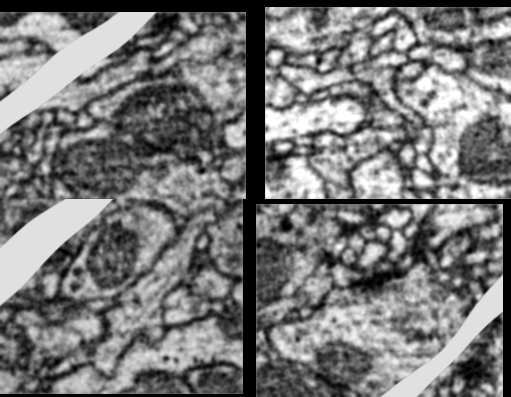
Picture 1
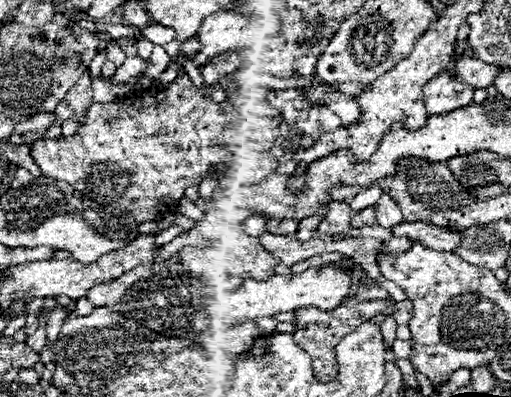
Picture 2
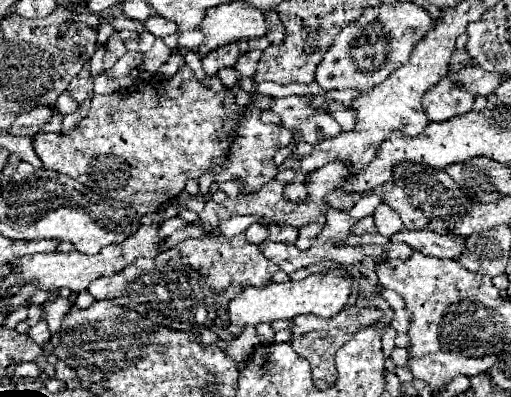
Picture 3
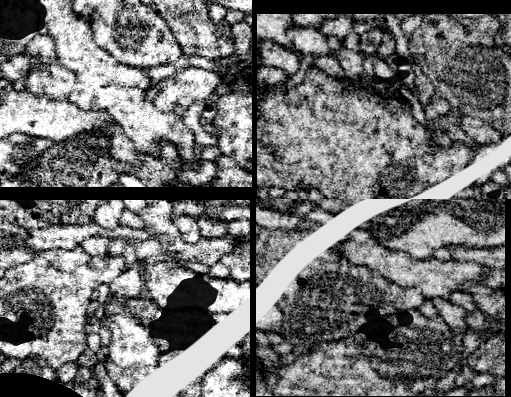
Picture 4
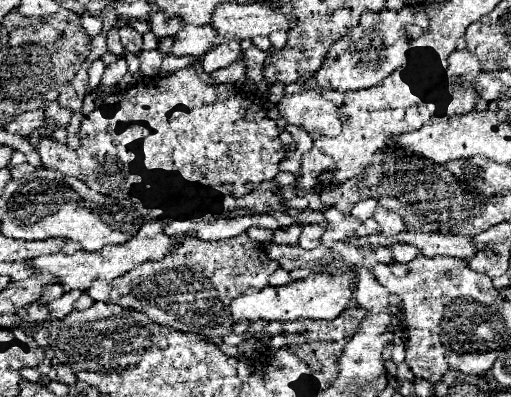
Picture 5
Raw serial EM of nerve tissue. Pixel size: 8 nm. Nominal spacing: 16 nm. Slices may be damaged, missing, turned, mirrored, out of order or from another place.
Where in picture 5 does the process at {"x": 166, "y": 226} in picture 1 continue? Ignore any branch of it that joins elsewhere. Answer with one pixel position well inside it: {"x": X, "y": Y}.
{"x": 361, "y": 60}

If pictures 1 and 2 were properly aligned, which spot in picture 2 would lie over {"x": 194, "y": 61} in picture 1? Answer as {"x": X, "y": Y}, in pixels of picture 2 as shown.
{"x": 196, "y": 247}

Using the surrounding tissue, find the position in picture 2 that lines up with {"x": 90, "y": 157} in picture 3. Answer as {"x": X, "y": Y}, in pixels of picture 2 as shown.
{"x": 89, "y": 164}

